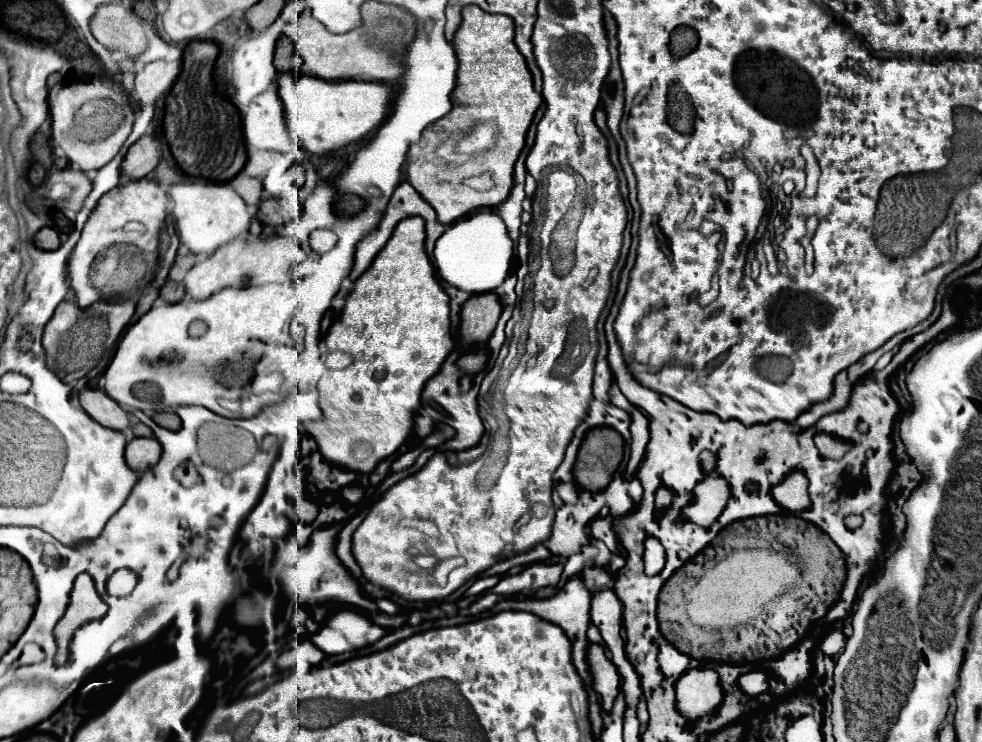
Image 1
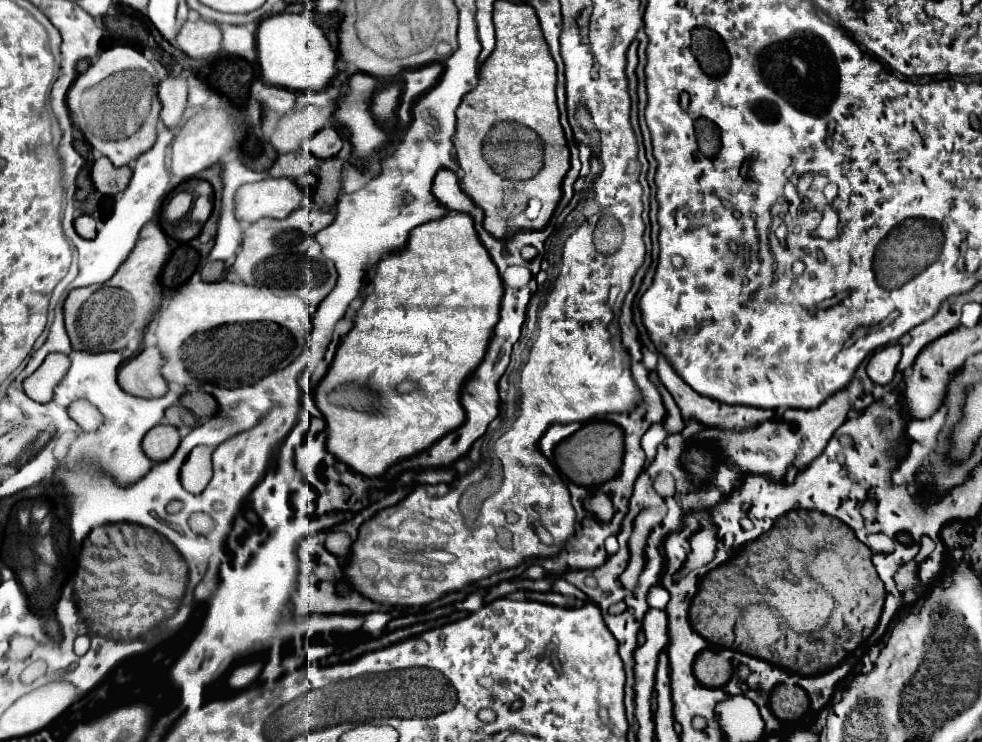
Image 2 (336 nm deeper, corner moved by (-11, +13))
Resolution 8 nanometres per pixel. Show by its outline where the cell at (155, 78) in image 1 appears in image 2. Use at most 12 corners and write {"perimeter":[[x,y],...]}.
{"perimeter":[[187,20],[175,42],[189,58],[221,48],[213,22]]}

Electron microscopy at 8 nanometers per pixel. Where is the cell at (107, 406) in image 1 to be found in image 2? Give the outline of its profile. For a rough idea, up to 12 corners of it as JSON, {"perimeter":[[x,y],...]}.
{"perimeter":[[155,346],[143,348],[117,374],[139,398],[161,398],[167,382]]}

